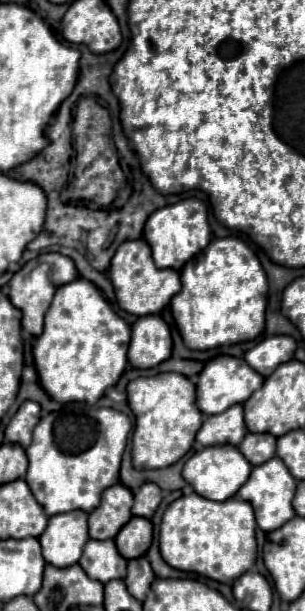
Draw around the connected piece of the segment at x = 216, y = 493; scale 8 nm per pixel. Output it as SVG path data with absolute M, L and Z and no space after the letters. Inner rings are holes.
M210 446L204 448L202 452L192 454L182 470L182 478L194 488L196 494L208 498L208 500L216 500L216 502L224 502L232 496L236 496L238 488L248 480L252 472L250 462L238 452L236 446Z

